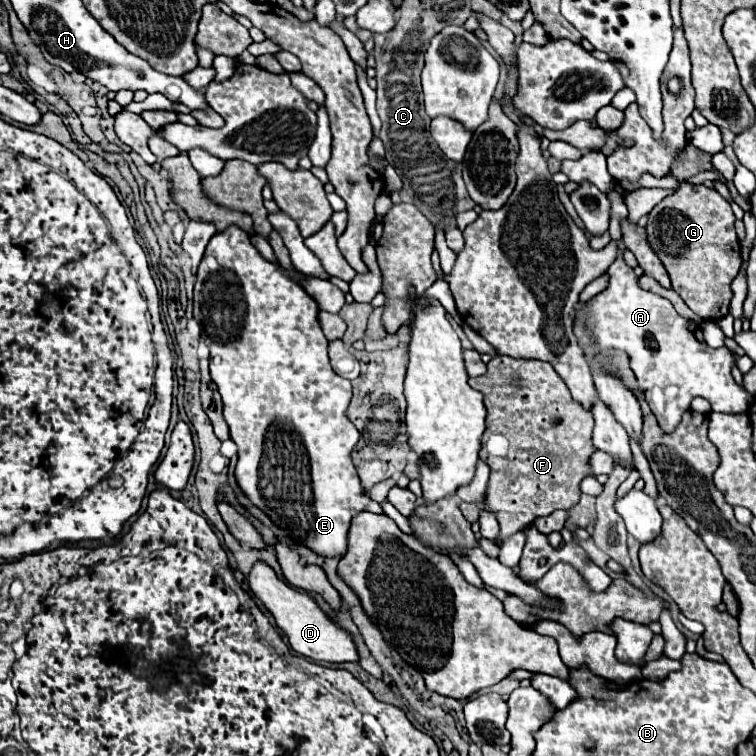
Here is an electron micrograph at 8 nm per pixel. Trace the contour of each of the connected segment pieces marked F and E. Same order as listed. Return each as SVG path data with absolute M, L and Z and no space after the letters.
M492 357L488 363L488 371L480 377L468 381L470 387L480 389L486 405L486 431L482 435L480 459L490 467L490 481L486 489L486 499L482 503L460 503L462 515L476 523L480 511L492 511L500 523L500 541L514 535L516 531L524 531L534 523L536 517L550 515L556 509L570 509L580 501L580 481L588 477L590 457L596 451L592 445L592 413L578 405L564 381L560 381L558 373L552 365L544 361L522 361L512 357Z
M230 225L228 229L216 233L204 253L204 259L198 267L196 273L196 285L194 285L194 319L202 325L202 337L206 339L206 345L210 349L210 375L212 381L218 385L218 391L222 395L224 401L224 419L230 427L230 437L232 441L238 445L238 465L236 465L236 479L240 489L246 493L246 497L260 507L274 525L278 525L280 529L284 529L288 533L290 539L306 545L308 549L316 551L318 555L324 557L342 557L346 553L346 533L350 529L350 521L352 521L352 513L360 513L360 511L370 511L372 513L384 513L382 507L378 503L372 503L368 499L368 495L362 493L360 489L360 481L356 475L356 469L350 461L350 453L354 449L354 445L360 439L360 433L356 431L356 427L348 421L346 417L346 409L352 397L352 385L348 379L338 377L332 367L330 367L330 359L328 359L328 341L322 333L320 321L318 321L318 303L290 277L284 275L284 271L276 265L266 261L258 249L250 243L250 237L236 225Z

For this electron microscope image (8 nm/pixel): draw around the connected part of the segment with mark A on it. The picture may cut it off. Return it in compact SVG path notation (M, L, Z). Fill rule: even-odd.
M620 235L612 239L618 241L618 257L606 271L610 275L610 285L592 301L582 303L576 313L574 333L584 353L592 357L606 349L622 349L630 357L630 367L636 373L638 385L666 433L676 429L694 397L708 399L712 411L718 413L746 413L754 397L732 379L730 371L736 363L732 353L726 347L710 349L696 323L680 317L664 297L644 291L638 285L636 273L622 259L626 247Z

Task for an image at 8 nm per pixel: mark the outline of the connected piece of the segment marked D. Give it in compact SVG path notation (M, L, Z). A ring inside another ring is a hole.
M266 563L254 565L254 569L248 577L248 585L254 591L254 595L264 603L264 607L272 613L276 625L286 633L288 643L296 653L306 655L308 659L312 659L316 663L320 663L320 661L324 661L324 663L356 663L360 659L350 633L344 631L340 625L336 625L316 605L316 601L308 593L298 591L298 589L286 585L284 581L280 581Z

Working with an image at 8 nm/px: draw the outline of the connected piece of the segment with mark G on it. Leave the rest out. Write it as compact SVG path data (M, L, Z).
M682 183L682 189L658 203L648 215L648 243L666 267L672 289L704 321L718 321L728 315L730 283L742 267L734 221L730 203L718 191L690 183Z

